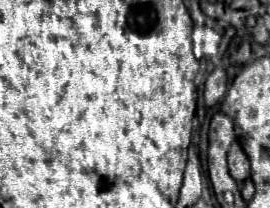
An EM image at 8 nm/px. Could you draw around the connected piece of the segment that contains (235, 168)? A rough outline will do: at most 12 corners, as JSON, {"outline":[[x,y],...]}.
{"outline":[[237,142],[227,152],[227,168],[237,182],[249,178],[249,162]]}

